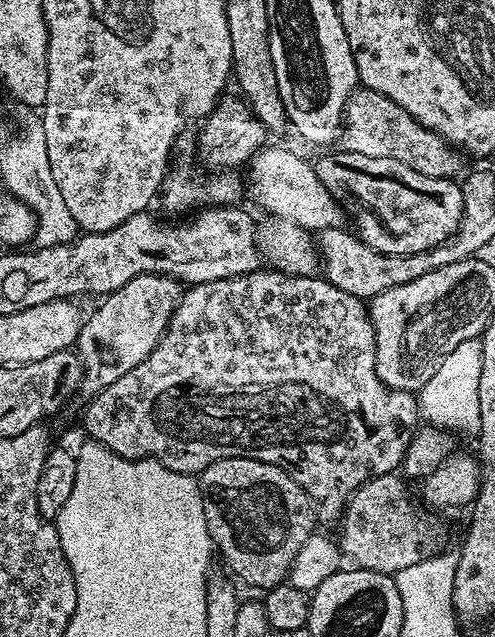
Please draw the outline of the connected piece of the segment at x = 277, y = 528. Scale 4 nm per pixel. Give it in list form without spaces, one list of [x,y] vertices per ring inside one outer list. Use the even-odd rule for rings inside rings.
[[[257,459],[214,461],[205,471],[199,472],[198,482],[212,545],[219,558],[220,555],[224,558],[225,565],[248,587],[267,589],[285,582],[290,565],[294,565],[294,557],[298,557],[298,549],[302,549],[317,530],[318,516],[313,500],[282,468]]]

